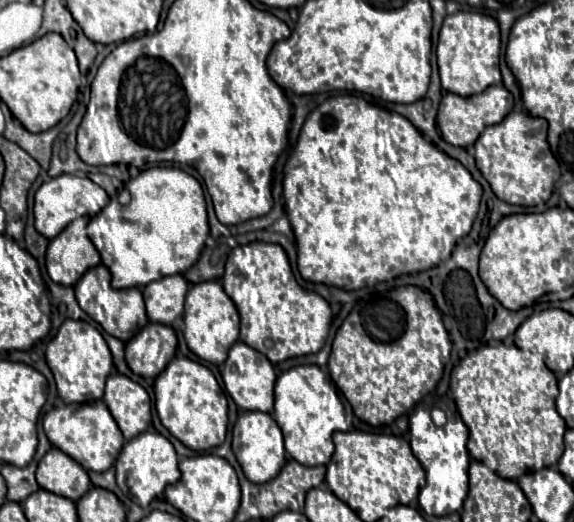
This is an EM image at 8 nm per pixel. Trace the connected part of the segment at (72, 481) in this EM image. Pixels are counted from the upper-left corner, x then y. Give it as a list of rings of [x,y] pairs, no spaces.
[[[50,449],[36,469],[36,481],[42,489],[78,501],[90,489],[88,471],[60,449]]]

